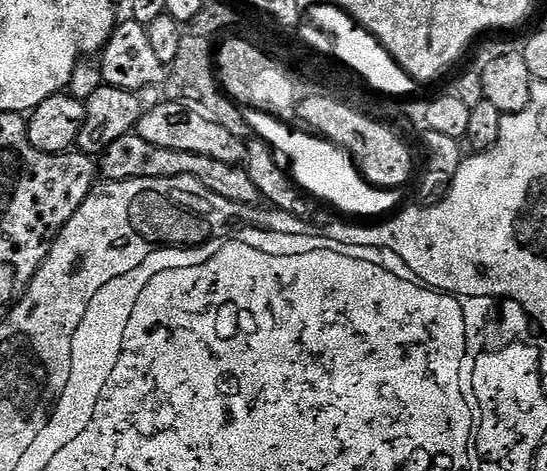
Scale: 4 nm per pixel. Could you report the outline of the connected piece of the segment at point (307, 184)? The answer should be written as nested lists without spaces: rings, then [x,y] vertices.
[[[244,108],[242,113],[247,120],[250,130],[256,136],[259,136],[262,140],[268,141],[270,146],[282,158],[287,157],[291,161],[291,163],[289,162],[289,165],[291,169],[293,167],[297,171],[297,173],[295,172],[295,175],[298,179],[297,182],[299,186],[309,193],[310,196],[316,197],[317,194],[325,195],[326,199],[339,210],[361,217],[367,217],[369,215],[379,215],[378,217],[381,217],[392,212],[393,210],[391,209],[395,205],[398,204],[397,206],[400,206],[402,204],[402,202],[400,203],[401,195],[403,195],[401,189],[380,189],[377,186],[370,184],[366,181],[365,177],[358,172],[357,167],[353,162],[353,158],[349,156],[346,151],[331,144],[324,138],[309,134],[301,129],[298,129],[299,131],[293,131],[289,129],[291,127],[288,124],[285,124],[276,117],[270,116],[269,113],[259,112],[257,109]]]

